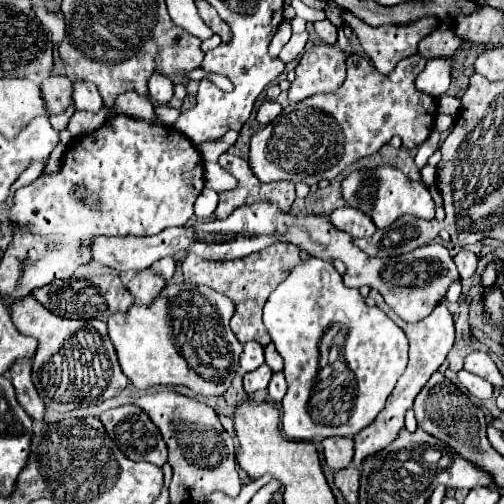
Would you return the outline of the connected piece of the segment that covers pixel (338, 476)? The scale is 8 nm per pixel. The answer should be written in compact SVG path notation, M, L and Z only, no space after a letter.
M348 465L346 469L340 469L335 474L334 480L348 503L358 502L360 471L356 467Z

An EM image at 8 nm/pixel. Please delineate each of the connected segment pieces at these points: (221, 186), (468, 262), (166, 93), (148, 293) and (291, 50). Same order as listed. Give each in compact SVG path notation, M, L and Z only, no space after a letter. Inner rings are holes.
M205 162L205 182L204 186L208 189L214 189L214 191L226 191L226 189L232 189L236 187L232 175L228 175L228 171L222 169L216 162Z
M462 249L462 251L454 257L454 263L456 263L458 271L460 271L460 277L462 277L462 279L468 279L468 277L472 277L472 275L476 273L478 255L476 255L476 253L472 253L472 251Z
M152 75L148 81L148 89L150 89L150 97L156 105L166 105L174 95L174 85L164 75Z
M140 271L130 283L128 283L130 293L134 295L138 305L148 305L152 303L152 299L156 299L156 295L160 295L160 291L164 289L164 279L156 273L150 271Z
M306 31L300 33L300 35L294 35L294 37L286 43L286 47L280 51L280 59L282 59L284 63L294 61L294 59L304 51L306 41L308 41L308 33L306 33Z

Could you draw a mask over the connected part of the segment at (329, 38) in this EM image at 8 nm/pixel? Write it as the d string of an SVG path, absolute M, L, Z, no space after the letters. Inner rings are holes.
M328 19L314 23L314 29L316 29L316 35L318 35L324 43L330 43L330 45L336 43L336 27L334 27Z

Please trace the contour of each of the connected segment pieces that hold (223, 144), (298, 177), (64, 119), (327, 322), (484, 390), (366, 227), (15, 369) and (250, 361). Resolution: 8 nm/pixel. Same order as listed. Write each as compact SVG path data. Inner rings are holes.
M230 131L226 133L222 139L216 139L216 141L204 141L198 145L198 151L200 155L204 157L204 161L218 161L218 157L222 153L226 153L238 139L238 133L236 131Z
M354 53L346 59L346 81L334 95L312 95L300 103L286 105L282 113L270 121L264 129L260 129L250 143L250 167L254 175L268 183L268 181L302 181L306 185L316 185L320 179L334 179L338 173L342 173L348 165L354 161L368 157L376 153L392 135L400 135L402 145L406 149L418 147L426 141L434 127L434 119L438 113L436 99L428 93L422 93L416 89L414 81L416 75L424 69L426 57L412 55L408 59L402 59L396 69L390 75L380 75L370 59Z
M71 105L63 113L50 116L49 120L50 120L52 127L57 132L60 132L61 130L65 129L68 125L70 117L73 115L75 110L76 110L75 106Z
M306 257L270 293L264 305L264 325L284 359L288 393L282 399L282 431L294 441L320 441L326 437L354 437L384 409L392 387L408 363L404 331L378 307L368 307L358 289L348 289L330 261Z
M458 371L458 379L460 379L460 383L472 393L472 395L476 395L478 399L488 399L488 397L492 397L492 391L494 391L494 387L488 383L488 381L484 381L484 379L480 379L478 375L472 375L472 373L468 373L468 371Z
M354 207L336 209L330 215L330 223L352 237L372 237L372 233L376 231L376 225L372 223L372 219L368 219L368 215L364 215L360 209L354 209Z
M16 361L10 367L10 379L12 385L16 389L16 397L18 403L24 407L24 411L34 419L34 421L44 421L46 415L46 407L42 403L42 399L36 393L36 387L30 379L30 361Z
M256 341L244 343L244 351L240 355L240 367L242 371L252 371L258 369L264 363L264 347Z

